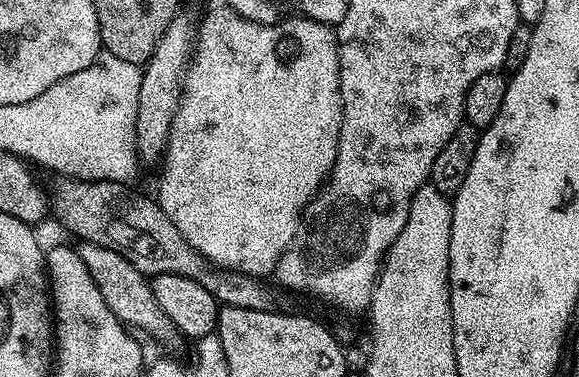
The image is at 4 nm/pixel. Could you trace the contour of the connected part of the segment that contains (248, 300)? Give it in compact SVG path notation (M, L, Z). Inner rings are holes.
M63 178L63 183L58 187L58 196L52 199L52 215L55 215L72 234L75 240L92 245L100 245L104 249L112 249L120 253L142 275L153 277L163 273L176 273L180 277L188 277L196 281L196 285L204 285L208 293L219 305L235 307L236 309L256 309L257 311L281 311L285 312L290 303L287 288L271 281L266 277L231 271L229 267L220 267L212 262L204 253L197 251L190 242L172 225L172 221L162 212L161 206L156 205L155 200L148 196L133 191L132 186L116 180L91 180L83 182L78 178Z

